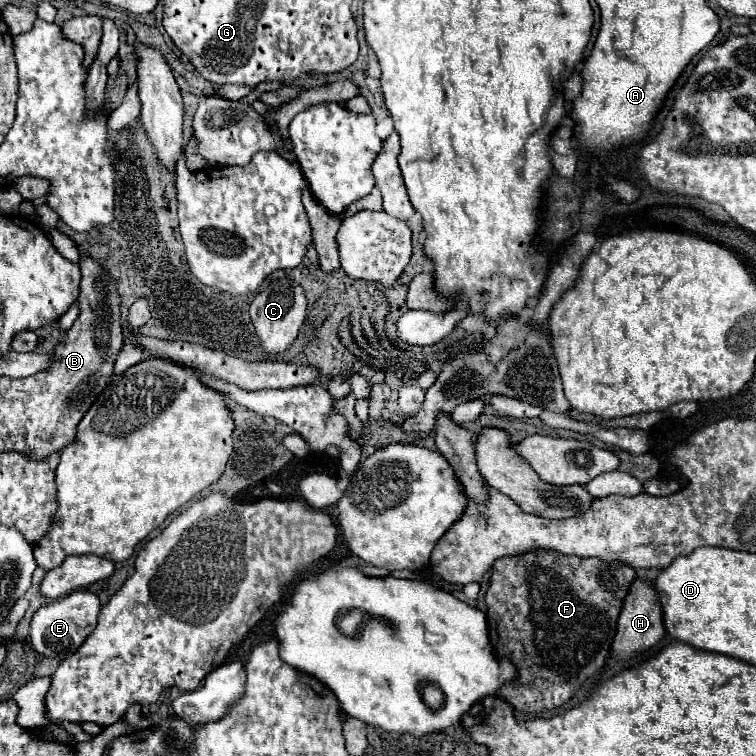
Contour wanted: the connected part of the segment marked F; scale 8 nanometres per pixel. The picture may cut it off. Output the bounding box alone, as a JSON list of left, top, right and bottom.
[484,550,636,714]

